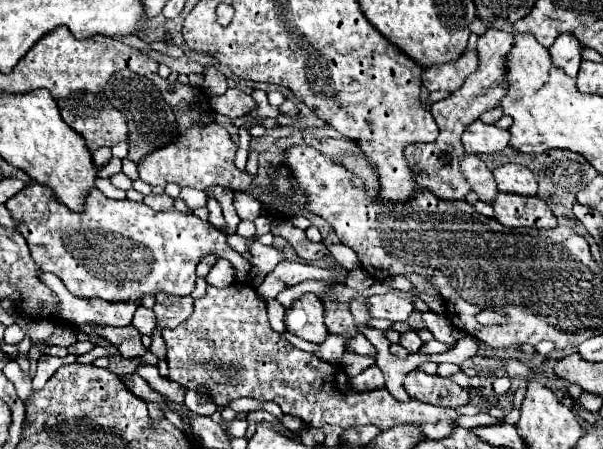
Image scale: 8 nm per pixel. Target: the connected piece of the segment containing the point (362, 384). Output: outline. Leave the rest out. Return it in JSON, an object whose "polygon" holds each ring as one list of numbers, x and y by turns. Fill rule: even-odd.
{"polygon":[[377,365,365,369,361,375,351,379,353,387,359,391,367,391,367,389,375,389,375,387,383,387,383,373]]}

